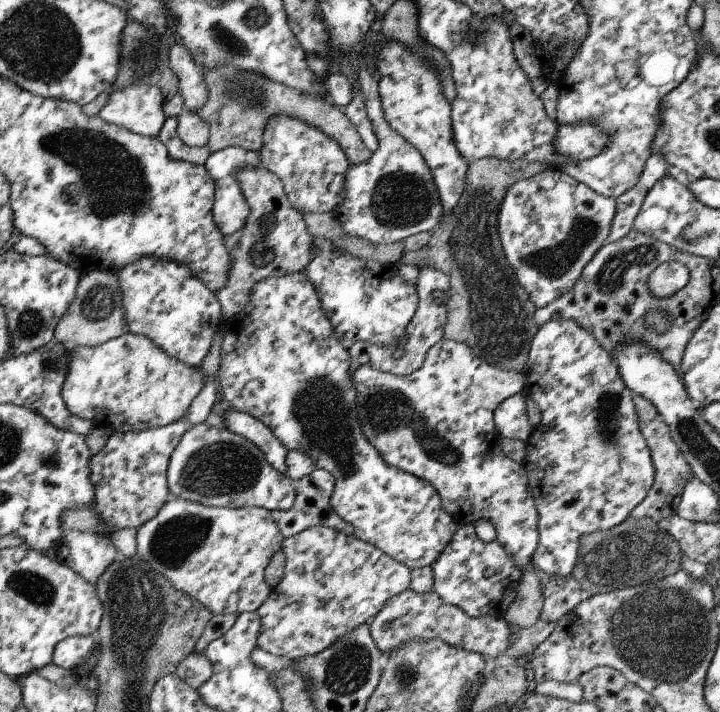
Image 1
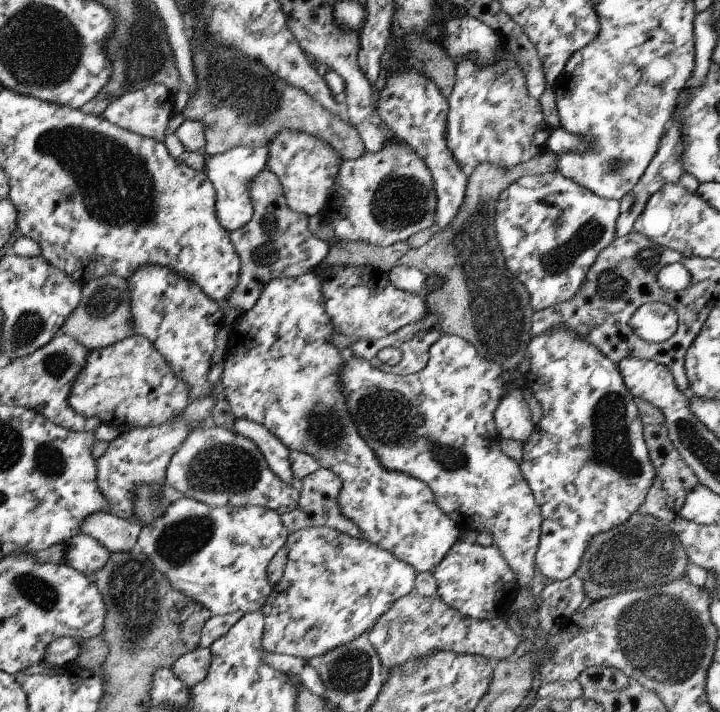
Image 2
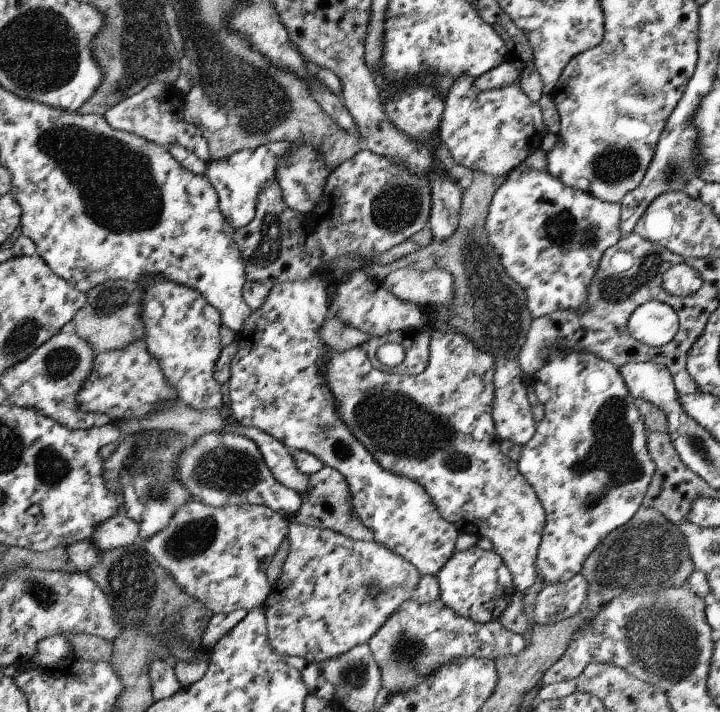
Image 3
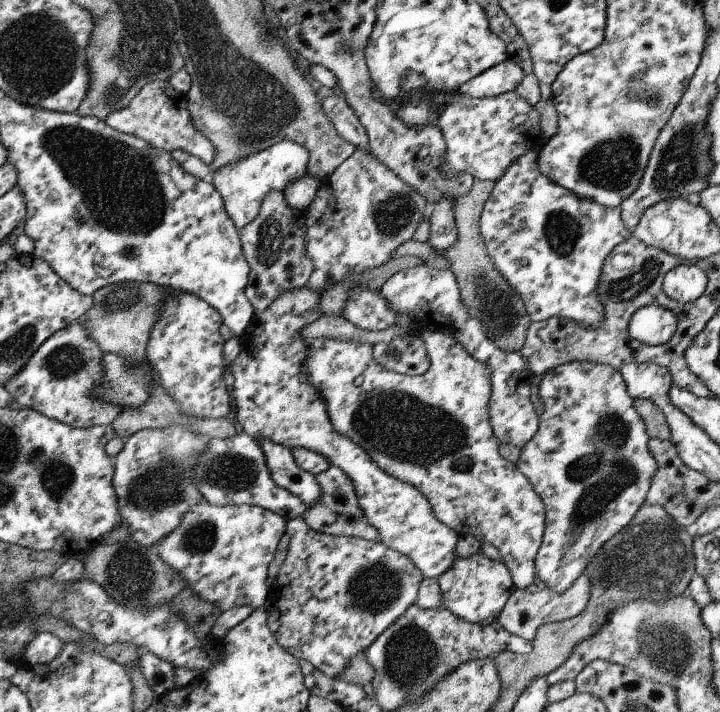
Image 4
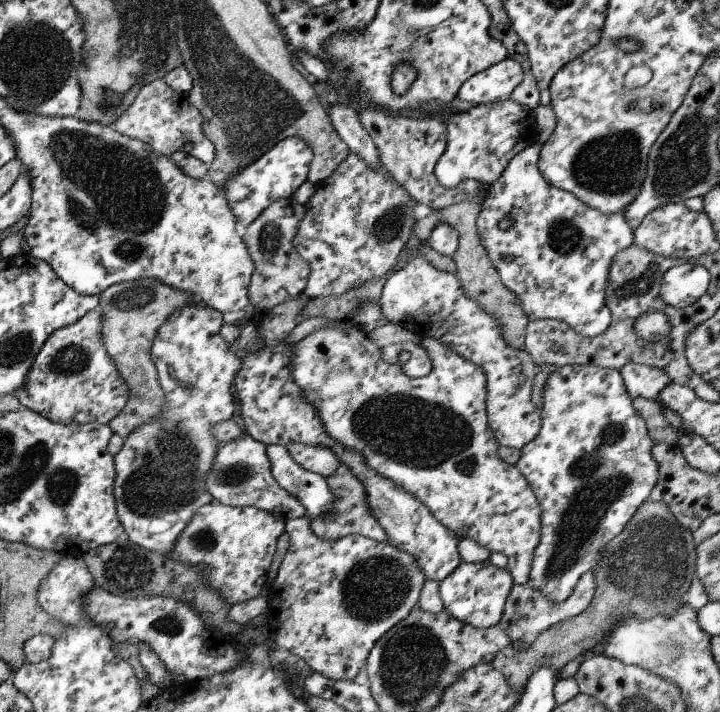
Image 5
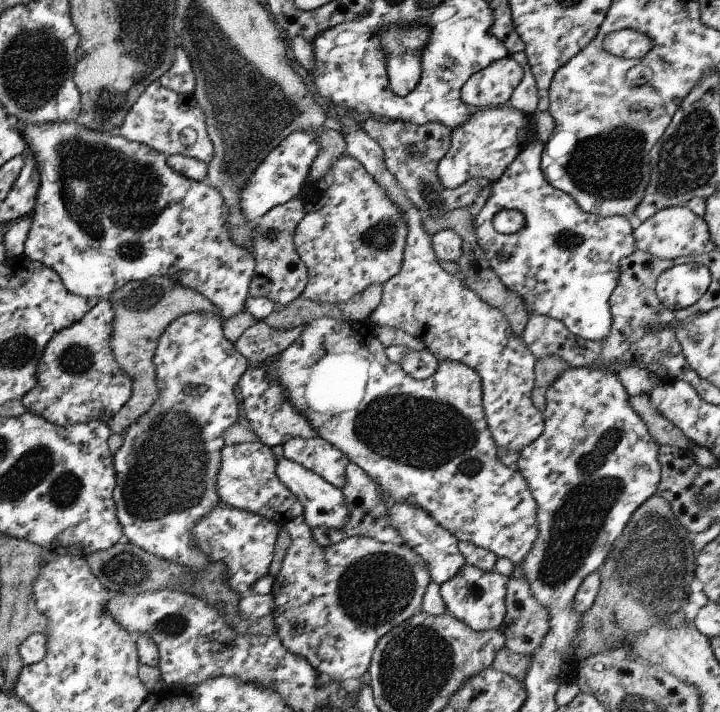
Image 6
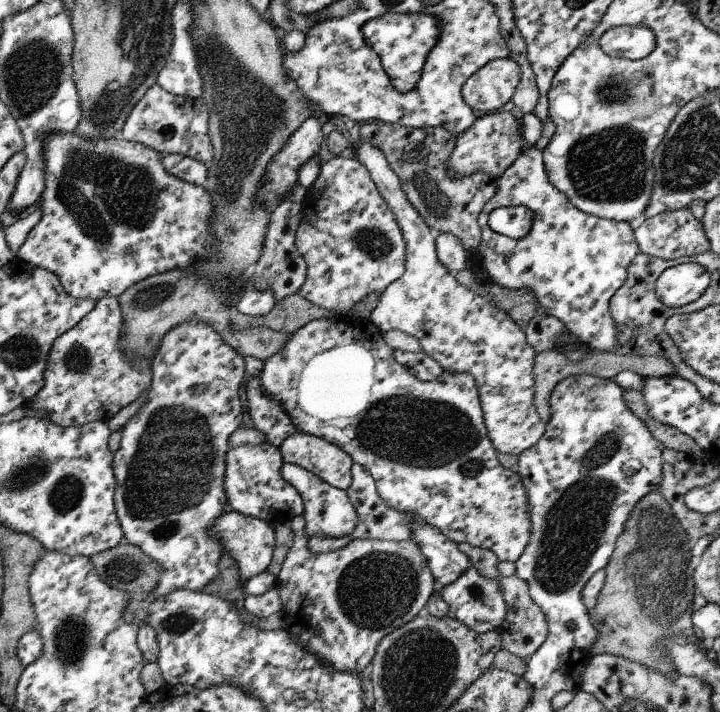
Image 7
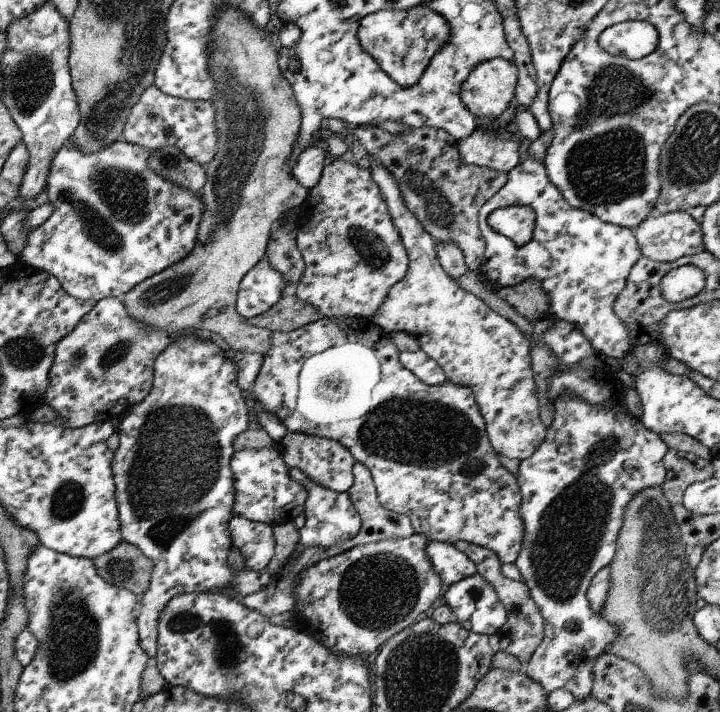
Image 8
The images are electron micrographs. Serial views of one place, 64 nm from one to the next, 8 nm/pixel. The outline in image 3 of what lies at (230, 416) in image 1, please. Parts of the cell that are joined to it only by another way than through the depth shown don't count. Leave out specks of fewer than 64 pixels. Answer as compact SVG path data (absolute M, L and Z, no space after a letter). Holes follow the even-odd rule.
M240 426L238 430L241 435L247 436L258 445L264 462L280 484L284 484L290 490L296 490L301 496L308 492L310 488L308 476L298 472L291 451L284 446L284 443L254 426Z

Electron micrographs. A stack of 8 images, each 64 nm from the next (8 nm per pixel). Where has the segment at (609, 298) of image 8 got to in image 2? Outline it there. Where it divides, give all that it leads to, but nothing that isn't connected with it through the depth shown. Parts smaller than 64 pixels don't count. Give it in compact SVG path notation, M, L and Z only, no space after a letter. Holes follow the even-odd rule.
M558 170L522 176L496 202L494 232L508 270L528 291L534 311L572 300L596 256L612 244L619 200L606 199L562 176Z

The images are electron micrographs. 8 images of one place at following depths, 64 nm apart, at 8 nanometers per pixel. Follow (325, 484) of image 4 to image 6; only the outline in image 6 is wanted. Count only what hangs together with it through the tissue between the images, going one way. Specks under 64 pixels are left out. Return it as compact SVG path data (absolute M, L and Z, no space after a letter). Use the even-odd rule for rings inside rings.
M349 461L344 470L344 484L342 484L340 490L344 494L346 508L350 510L350 520L348 520L348 524L344 528L338 530L327 530L326 527L316 526L313 529L313 536L318 546L326 548L326 546L332 546L332 544L341 542L341 540L352 536L366 536L383 543L404 543L400 532L396 528L392 528L390 522L388 522L388 518L386 518L388 508L384 506L384 502L380 498L380 492L378 492L379 486L370 478L369 474L364 472L363 468Z

